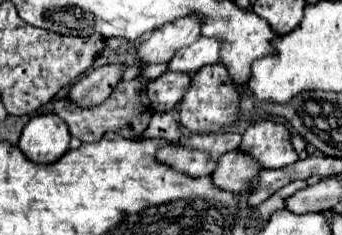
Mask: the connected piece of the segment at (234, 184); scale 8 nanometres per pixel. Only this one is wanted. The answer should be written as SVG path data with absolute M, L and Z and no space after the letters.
M233 150L219 158L219 166L211 178L217 188L223 188L233 196L241 196L241 190L245 190L251 184L259 170L261 166L253 158L245 154L241 156L239 150Z

